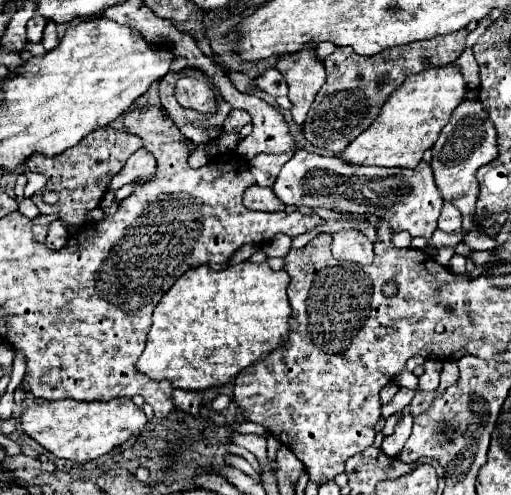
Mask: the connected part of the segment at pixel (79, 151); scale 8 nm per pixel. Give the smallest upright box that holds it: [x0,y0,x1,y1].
[27,128,141,224]

